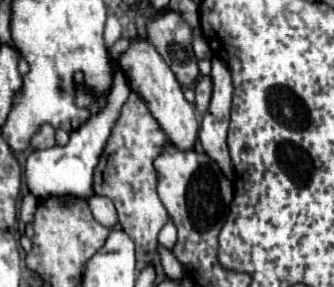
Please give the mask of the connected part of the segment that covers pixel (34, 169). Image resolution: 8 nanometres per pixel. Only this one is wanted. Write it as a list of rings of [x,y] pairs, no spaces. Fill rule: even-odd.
[[[121,70],[113,76],[113,86],[107,94],[105,106],[93,114],[81,128],[71,132],[71,140],[67,146],[53,146],[45,150],[33,150],[27,156],[25,162],[25,182],[29,186],[29,192],[37,198],[43,198],[43,194],[79,194],[79,198],[89,198],[93,194],[93,172],[99,162],[99,156],[105,148],[105,142],[115,126],[115,122],[121,116],[121,108],[127,102],[131,94],[129,82]]]

